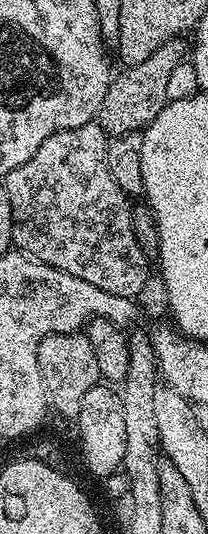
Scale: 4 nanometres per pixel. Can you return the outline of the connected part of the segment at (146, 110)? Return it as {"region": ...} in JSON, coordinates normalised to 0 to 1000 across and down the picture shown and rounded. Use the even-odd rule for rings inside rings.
{"region":[[[885,69],[817,73],[779,81],[779,88],[740,96],[740,103],[683,110],[683,118],[582,127],[543,142],[510,170],[510,185],[490,185],[490,200],[457,217],[505,249],[563,257],[606,245],[688,245],[740,223],[760,223],[760,215],[813,191],[798,159],[827,146],[827,135],[909,105],[913,84],[894,79]]]}

